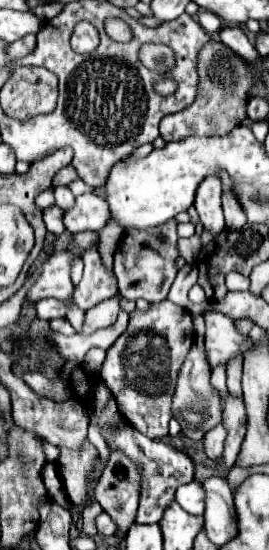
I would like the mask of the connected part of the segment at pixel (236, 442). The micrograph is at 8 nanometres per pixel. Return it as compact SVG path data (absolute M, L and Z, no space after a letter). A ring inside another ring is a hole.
M230 394L226 396L222 424L228 432L228 436L226 436L226 442L224 442L224 456L222 456L220 466L232 468L234 462L236 462L236 456L240 452L242 440L246 436L246 408L244 408L242 398L234 398Z

